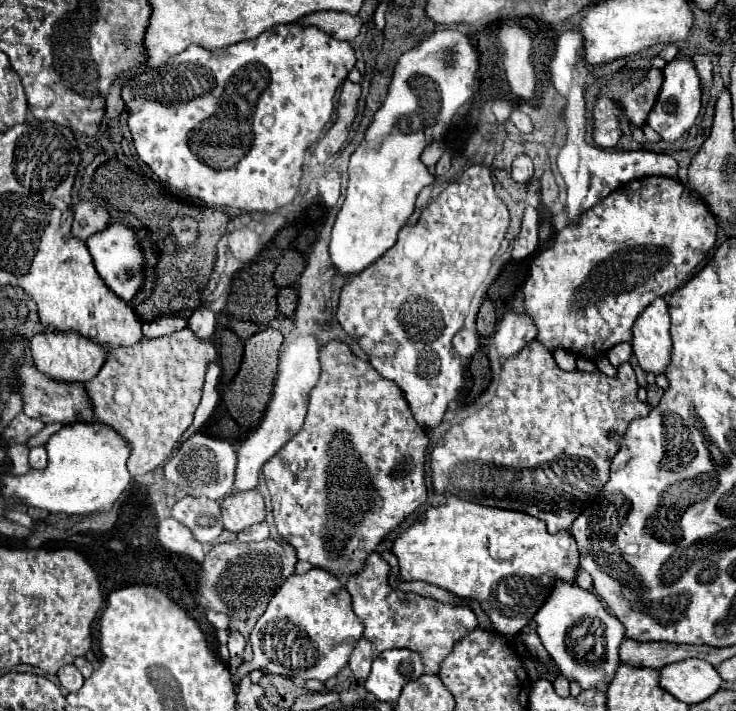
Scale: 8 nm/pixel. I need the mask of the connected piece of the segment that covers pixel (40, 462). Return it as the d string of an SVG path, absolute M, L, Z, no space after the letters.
M45 446L31 448L31 452L29 452L29 464L31 464L31 468L45 468L45 462L47 462Z

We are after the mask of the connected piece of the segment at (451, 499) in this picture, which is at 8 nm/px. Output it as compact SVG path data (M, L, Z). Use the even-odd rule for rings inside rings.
M447 496L445 506L429 508L417 524L407 528L393 544L393 552L399 558L403 580L423 580L453 592L459 598L473 598L481 604L483 612L491 618L493 626L501 634L515 636L527 626L537 610L549 598L557 580L575 584L579 572L579 550L571 532L549 534L545 522L525 512L513 512L503 508L487 508L471 504L457 496Z

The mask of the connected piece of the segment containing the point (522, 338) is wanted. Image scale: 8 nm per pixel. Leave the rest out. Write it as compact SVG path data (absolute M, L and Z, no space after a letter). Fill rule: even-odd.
M505 314L501 320L497 332L495 332L495 346L497 354L507 360L515 354L519 354L533 338L537 336L537 330L533 322L525 318L525 314Z

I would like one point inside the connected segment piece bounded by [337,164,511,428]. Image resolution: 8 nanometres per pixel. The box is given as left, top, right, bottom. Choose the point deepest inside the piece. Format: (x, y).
(404, 310)

